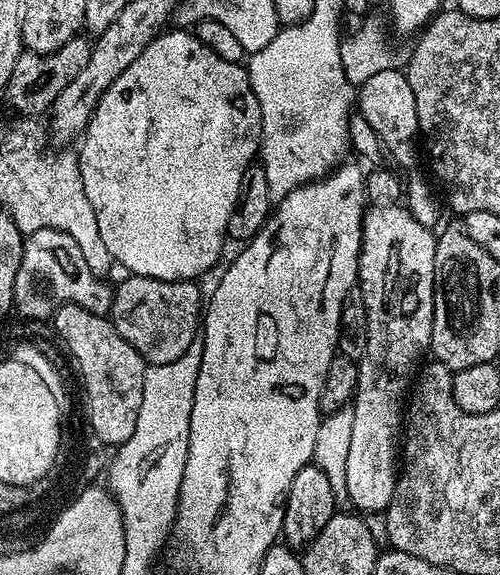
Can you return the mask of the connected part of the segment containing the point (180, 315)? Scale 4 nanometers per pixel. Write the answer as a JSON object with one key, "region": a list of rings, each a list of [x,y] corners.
{"region":[[[132,274],[124,277],[124,279],[119,287],[117,285],[114,287],[111,295],[109,317],[117,328],[117,332],[121,332],[121,336],[125,340],[129,340],[129,344],[133,344],[133,348],[137,348],[137,352],[143,357],[143,361],[150,365],[169,364],[173,360],[185,356],[188,348],[196,345],[197,335],[201,330],[201,315],[205,310],[205,294],[199,291],[200,283],[195,280],[186,282],[157,280],[140,274]]]}

